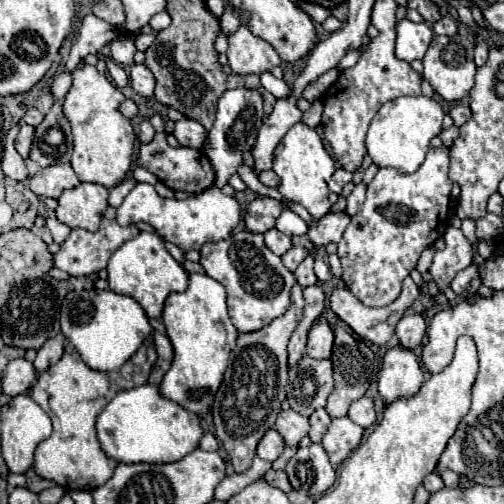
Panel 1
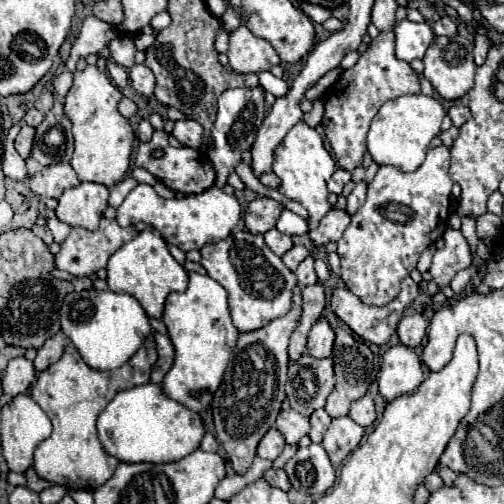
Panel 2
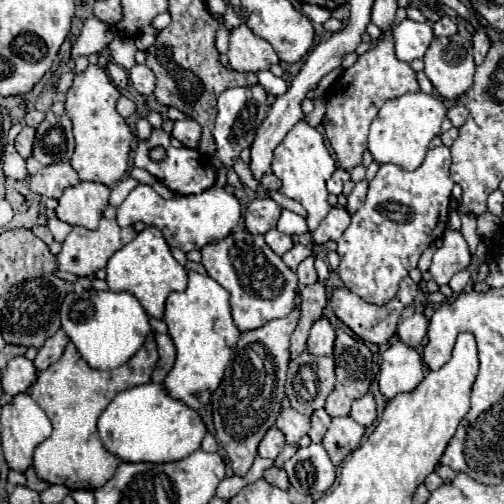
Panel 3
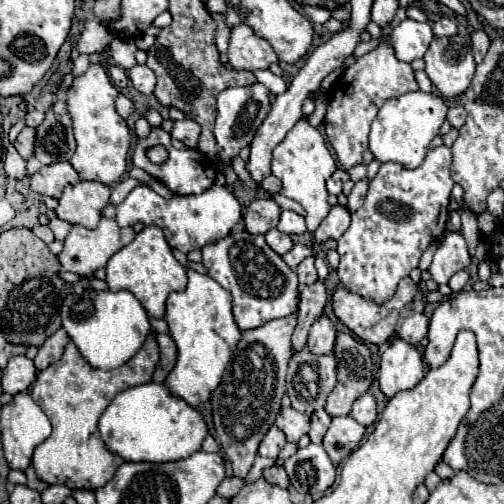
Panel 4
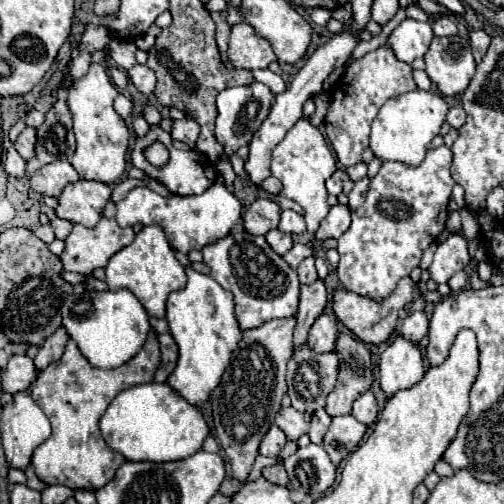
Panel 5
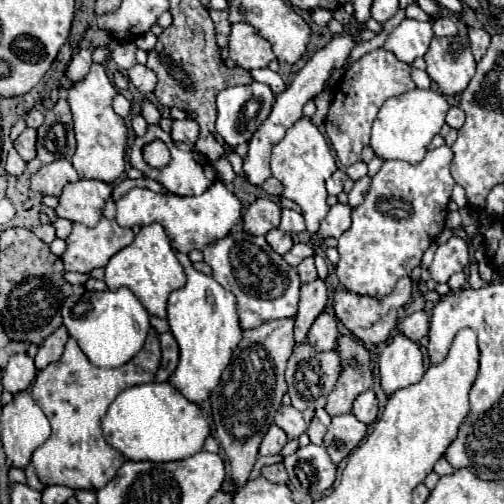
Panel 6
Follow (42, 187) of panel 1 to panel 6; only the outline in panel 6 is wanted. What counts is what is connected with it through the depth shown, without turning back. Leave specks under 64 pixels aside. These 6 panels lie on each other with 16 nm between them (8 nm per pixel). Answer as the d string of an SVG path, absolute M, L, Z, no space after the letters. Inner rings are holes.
M56 160L42 166L36 174L32 174L32 190L48 196L60 196L62 188L68 182L76 182L80 176L68 160Z

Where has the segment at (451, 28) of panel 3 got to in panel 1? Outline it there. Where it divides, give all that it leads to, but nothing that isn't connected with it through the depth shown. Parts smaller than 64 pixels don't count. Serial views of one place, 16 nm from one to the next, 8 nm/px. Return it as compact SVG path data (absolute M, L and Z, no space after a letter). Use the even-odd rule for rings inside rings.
M445 15L444 18L440 18L434 26L432 26L434 34L442 34L442 36L453 37L458 32L457 23L451 16Z

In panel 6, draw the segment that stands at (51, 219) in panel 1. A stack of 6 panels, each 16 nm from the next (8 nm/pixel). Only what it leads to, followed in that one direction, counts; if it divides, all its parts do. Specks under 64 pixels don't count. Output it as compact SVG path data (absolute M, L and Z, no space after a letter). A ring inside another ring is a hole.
M54 218L52 226L56 230L56 238L62 238L62 240L66 240L68 232L72 230L72 222L70 220L62 220L62 218Z

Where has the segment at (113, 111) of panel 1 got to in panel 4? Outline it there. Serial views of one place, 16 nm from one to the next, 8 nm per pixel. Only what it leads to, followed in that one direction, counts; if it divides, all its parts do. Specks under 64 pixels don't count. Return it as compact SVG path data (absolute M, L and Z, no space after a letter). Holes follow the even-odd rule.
M90 64L82 76L74 78L74 84L66 96L66 108L74 122L76 152L70 160L80 180L94 180L102 184L116 184L128 168L128 150L132 142L126 120L116 112L114 102L120 96L116 86L110 82L106 70L100 64Z

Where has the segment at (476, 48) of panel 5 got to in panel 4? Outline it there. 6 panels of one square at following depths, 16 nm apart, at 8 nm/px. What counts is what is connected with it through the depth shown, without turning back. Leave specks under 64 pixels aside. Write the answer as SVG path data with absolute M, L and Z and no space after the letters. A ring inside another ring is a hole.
M476 30L472 32L472 52L474 52L474 60L480 64L488 52L490 46L490 38L484 30Z

